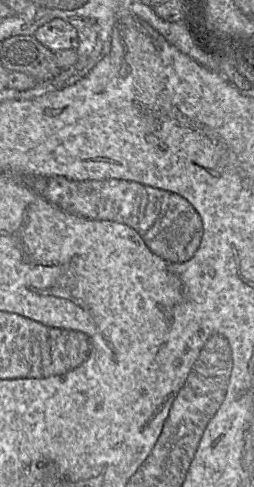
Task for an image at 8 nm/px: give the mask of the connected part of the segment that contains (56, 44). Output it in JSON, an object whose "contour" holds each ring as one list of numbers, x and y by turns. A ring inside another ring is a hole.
{"contour":[[58,18,39,27,33,36,53,52,76,49,79,42,76,29,70,23]]}

